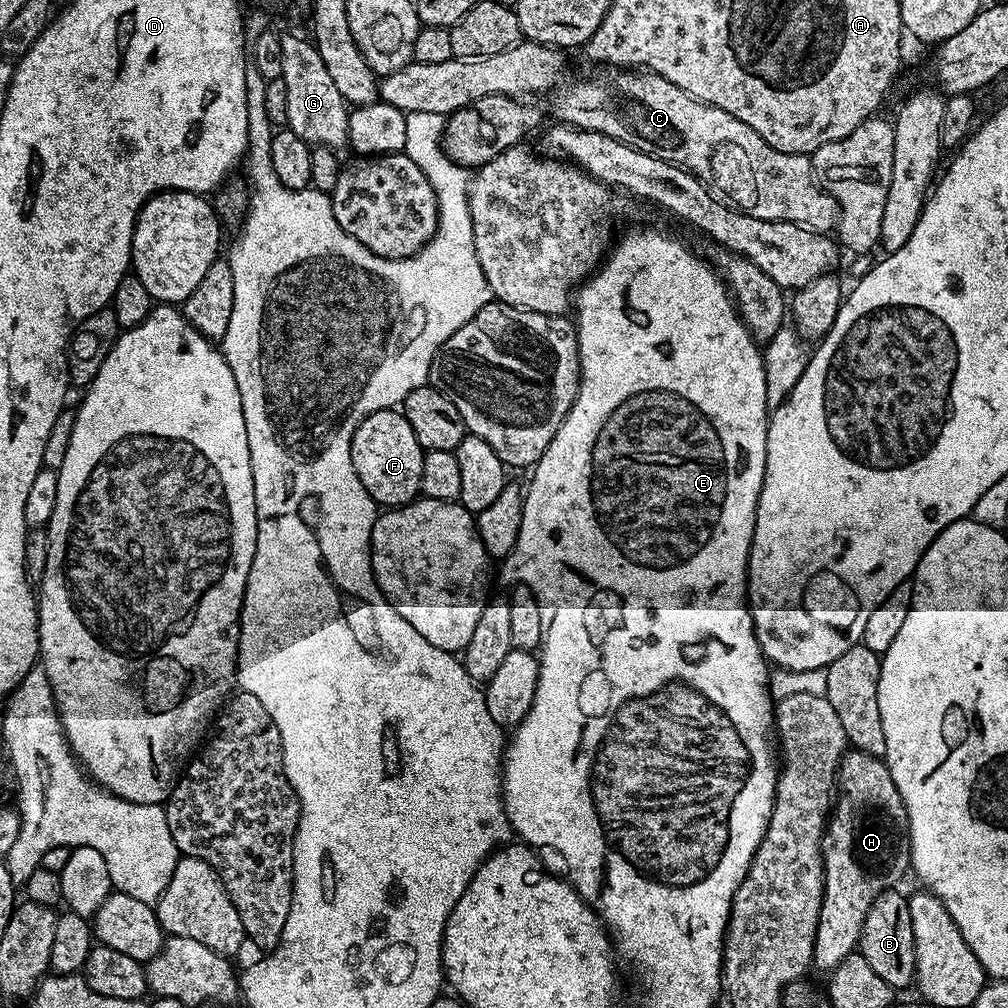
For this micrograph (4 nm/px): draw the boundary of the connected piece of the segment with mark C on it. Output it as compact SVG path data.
M647 70L605 72L608 72L605 76L592 76L589 80L576 80L573 84L561 86L552 104L552 112L559 123L618 138L618 142L626 142L626 146L634 146L654 158L677 164L679 168L694 173L706 186L706 190L718 198L718 202L736 212L750 214L750 218L790 222L825 234L835 229L840 211L832 195L817 184L812 161L807 155L774 150L774 146L750 130L746 122L738 122L734 114L726 114L726 110L718 110L713 104L686 94L686 90L674 86L674 82L666 82L666 78L658 74Z

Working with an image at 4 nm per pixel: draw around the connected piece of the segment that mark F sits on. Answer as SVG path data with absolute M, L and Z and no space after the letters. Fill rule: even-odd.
M383 408L369 416L360 423L358 430L354 430L354 436L350 442L350 458L354 462L354 470L366 486L370 498L377 505L388 508L398 508L401 504L410 504L421 495L420 479L424 473L423 446L414 438L414 430L410 430L410 422L406 422L403 411Z

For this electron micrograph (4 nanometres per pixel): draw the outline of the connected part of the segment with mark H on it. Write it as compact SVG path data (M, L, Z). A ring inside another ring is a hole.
M849 750L840 760L836 778L838 787L828 823L824 826L824 841L820 844L820 853L824 855L824 901L812 959L817 969L820 967L825 970L838 967L845 958L857 951L870 906L883 892L899 885L896 883L903 878L904 871L909 871L912 863L906 806L902 802L902 794L898 794L898 786L894 786L887 763L881 757Z

